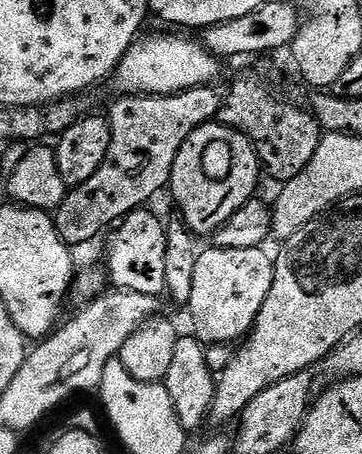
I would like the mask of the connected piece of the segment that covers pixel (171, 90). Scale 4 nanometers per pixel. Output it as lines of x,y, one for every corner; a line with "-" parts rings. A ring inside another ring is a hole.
140,37
125,52
113,75
120,95
179,94
182,90
212,85
219,74
220,59
211,54
202,41
191,38

